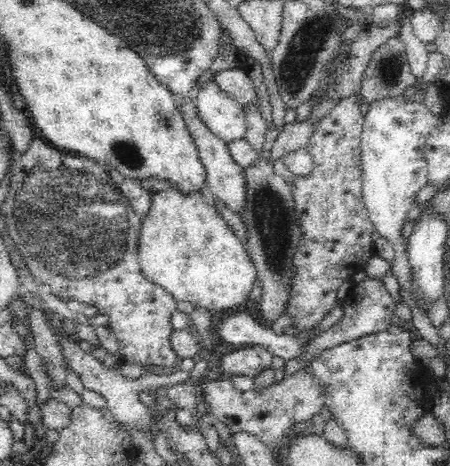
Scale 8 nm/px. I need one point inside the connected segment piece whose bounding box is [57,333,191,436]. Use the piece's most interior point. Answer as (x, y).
(126, 407)

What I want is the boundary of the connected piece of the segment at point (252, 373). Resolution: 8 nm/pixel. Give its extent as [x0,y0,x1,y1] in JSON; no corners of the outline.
[219,345,273,378]

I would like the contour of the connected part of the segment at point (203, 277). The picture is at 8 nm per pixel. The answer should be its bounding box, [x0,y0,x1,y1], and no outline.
[104,167,257,314]

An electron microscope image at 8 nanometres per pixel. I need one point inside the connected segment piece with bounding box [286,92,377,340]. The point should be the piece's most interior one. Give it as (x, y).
(328, 201)

